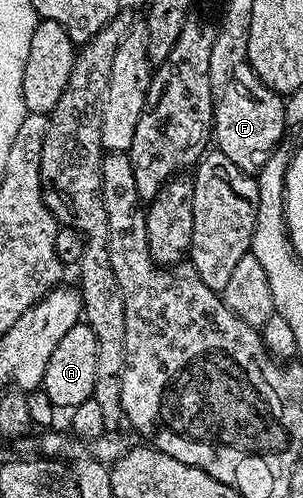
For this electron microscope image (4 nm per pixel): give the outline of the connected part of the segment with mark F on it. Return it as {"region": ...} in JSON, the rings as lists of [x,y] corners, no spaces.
{"region":[[[249,65],[235,68],[228,84],[220,87],[213,107],[213,138],[219,153],[238,168],[256,172],[267,164],[270,156],[278,153],[280,146],[277,145],[285,129],[285,98],[267,88]]]}

